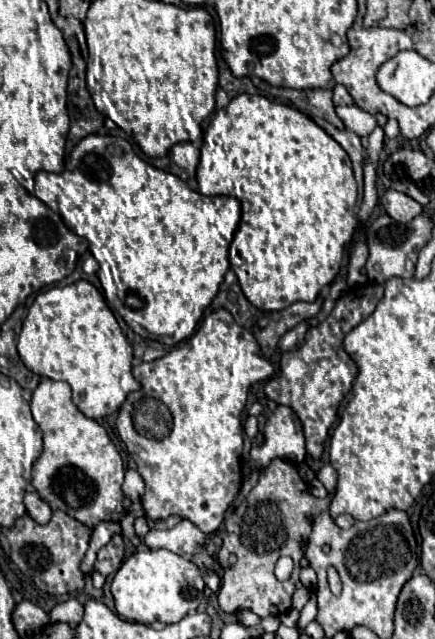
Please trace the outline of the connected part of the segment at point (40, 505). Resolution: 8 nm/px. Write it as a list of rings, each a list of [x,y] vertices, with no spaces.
[[[35,491],[25,495],[25,507],[27,515],[37,523],[47,523],[51,519],[51,507]]]

